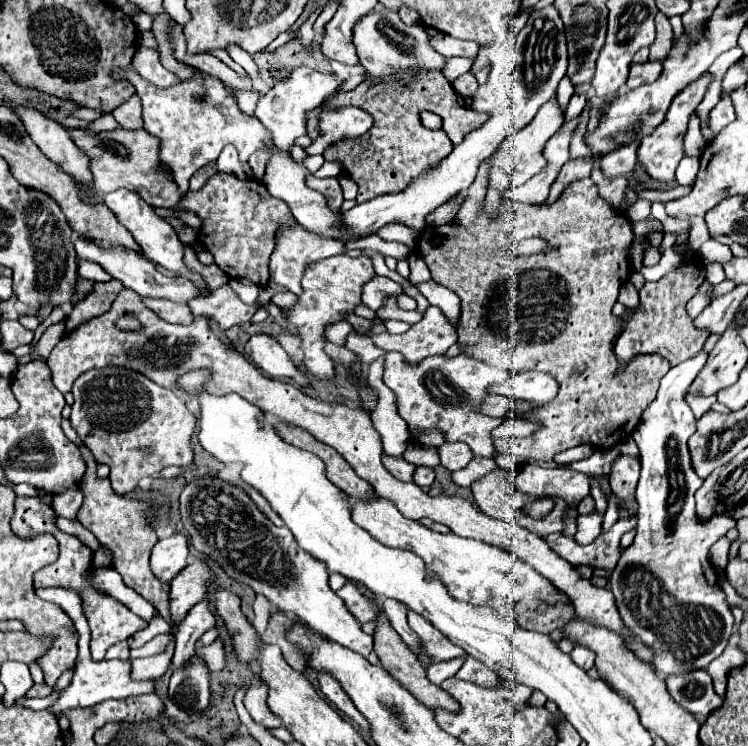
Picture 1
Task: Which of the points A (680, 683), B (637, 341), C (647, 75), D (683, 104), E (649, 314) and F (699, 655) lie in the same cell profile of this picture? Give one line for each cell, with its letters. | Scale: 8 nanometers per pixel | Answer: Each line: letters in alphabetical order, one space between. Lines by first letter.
A
B E
C
D
F

